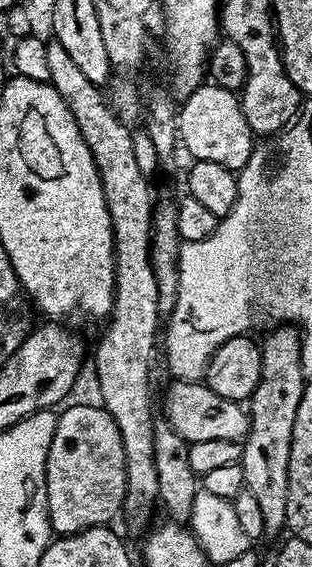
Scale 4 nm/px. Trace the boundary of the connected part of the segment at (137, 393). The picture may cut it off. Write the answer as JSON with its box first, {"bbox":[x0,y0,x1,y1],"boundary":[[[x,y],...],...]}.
{"bbox":[46,39,162,529],"boundary":[[[55,39],[48,41],[46,60],[50,67],[50,84],[56,88],[58,95],[62,95],[66,107],[70,107],[70,115],[74,115],[74,123],[78,123],[78,131],[82,131],[82,139],[86,139],[86,147],[90,147],[90,155],[94,159],[94,167],[98,167],[102,191],[106,195],[106,207],[110,211],[110,219],[112,220],[112,242],[114,243],[114,251],[112,252],[114,255],[114,295],[112,296],[112,311],[106,318],[106,324],[108,324],[108,326],[105,327],[104,334],[101,335],[100,342],[96,345],[96,381],[100,384],[101,399],[99,398],[99,400],[102,402],[102,407],[114,419],[114,423],[118,427],[118,435],[122,435],[122,451],[124,452],[124,504],[122,506],[122,517],[125,517],[125,519],[128,520],[130,528],[140,529],[151,519],[152,512],[154,512],[155,509],[158,509],[158,502],[160,500],[160,492],[158,491],[158,470],[154,468],[154,427],[156,426],[156,421],[154,416],[152,417],[152,389],[148,386],[148,376],[152,373],[152,355],[155,351],[157,354],[158,332],[162,327],[158,283],[154,279],[154,267],[152,266],[152,210],[154,208],[154,196],[152,197],[152,189],[148,186],[148,183],[150,183],[149,178],[144,176],[141,172],[141,168],[137,166],[137,160],[134,159],[134,143],[132,142],[133,130],[123,125],[125,122],[117,115],[117,112],[110,104],[109,98],[108,101],[104,98],[105,90],[99,85],[90,83],[90,79],[86,79],[86,75],[74,63],[74,59],[70,59],[70,55],[66,55],[66,47],[62,47],[62,43],[58,43]]]}

